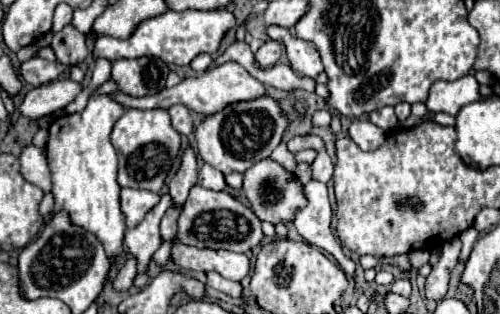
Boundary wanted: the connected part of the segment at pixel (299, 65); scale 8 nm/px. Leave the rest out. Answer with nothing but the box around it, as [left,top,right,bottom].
[266,26,322,78]

